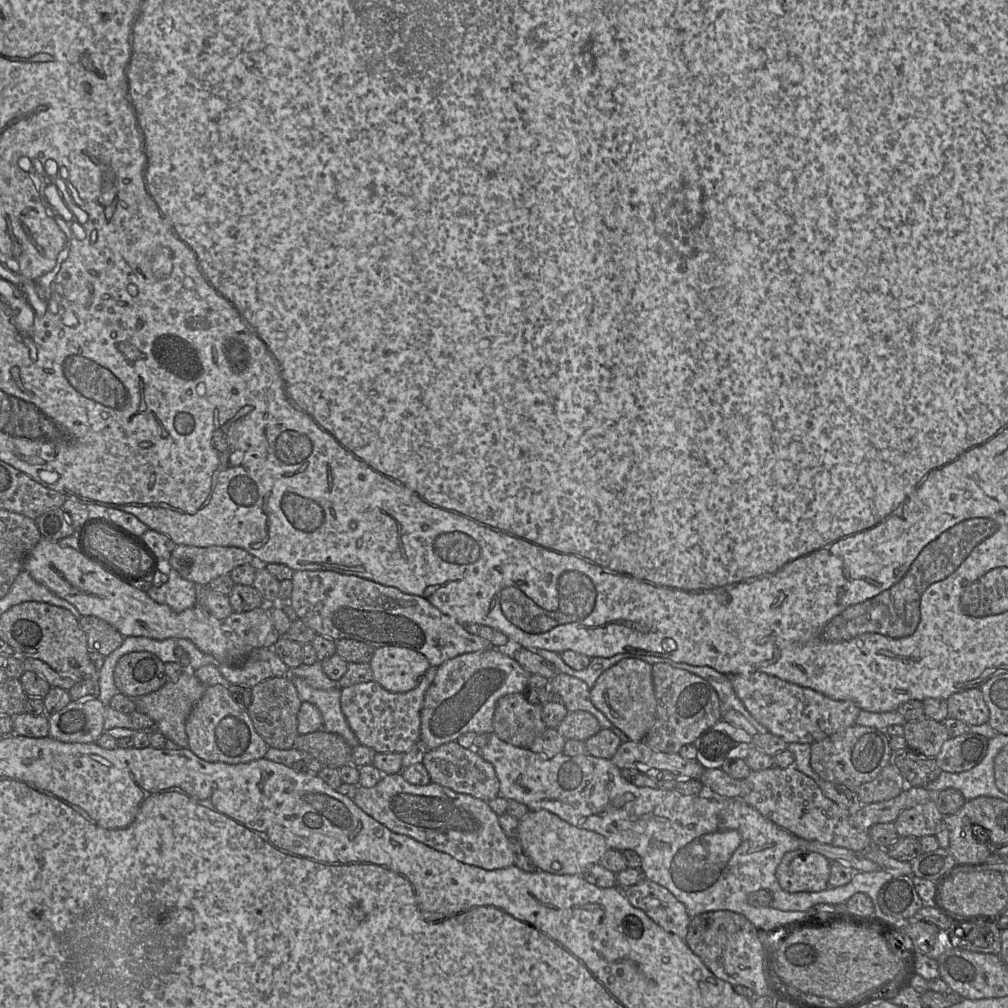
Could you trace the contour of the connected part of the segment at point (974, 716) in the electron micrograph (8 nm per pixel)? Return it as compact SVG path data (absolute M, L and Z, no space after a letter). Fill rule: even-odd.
M980 687L954 693L947 698L948 716L970 726L989 722L989 709Z

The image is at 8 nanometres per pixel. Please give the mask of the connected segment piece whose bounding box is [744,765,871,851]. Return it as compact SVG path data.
M796 765L786 768L775 766L765 770L751 771L745 781L748 785L748 793L745 795L744 800L764 817L791 834L805 840L818 841L855 851L865 851L871 845L869 831L860 830L852 824L853 810L841 807L827 798L818 784L798 770Z

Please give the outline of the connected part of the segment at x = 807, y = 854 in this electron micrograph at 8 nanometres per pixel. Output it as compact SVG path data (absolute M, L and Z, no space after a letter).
M808 850L787 852L776 869L776 878L784 891L820 892L829 888L831 861Z

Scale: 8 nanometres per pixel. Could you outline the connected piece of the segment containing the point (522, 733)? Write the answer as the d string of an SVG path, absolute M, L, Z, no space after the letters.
M523 693L508 694L497 702L492 726L492 733L502 741L522 748L529 748L535 738L547 728L542 718L542 705L528 702Z

